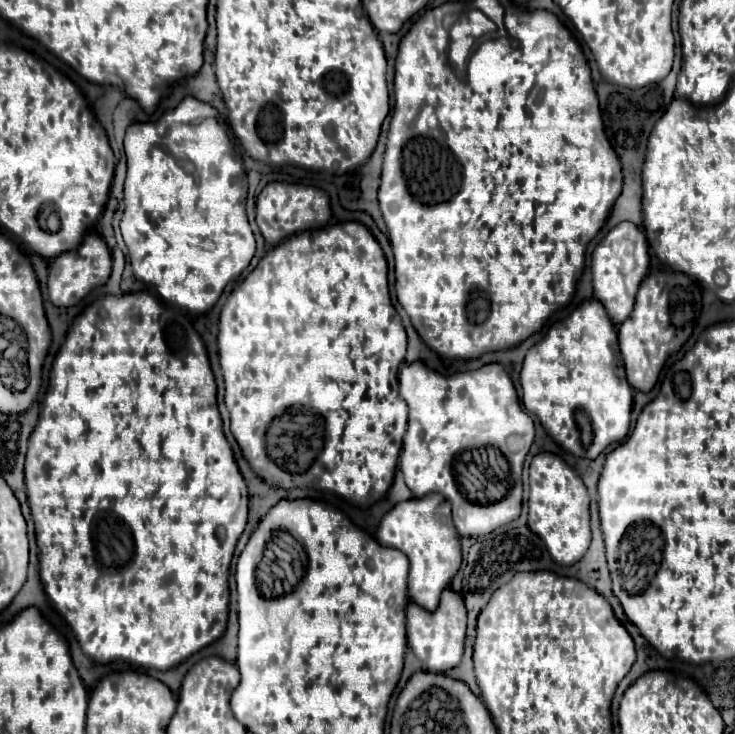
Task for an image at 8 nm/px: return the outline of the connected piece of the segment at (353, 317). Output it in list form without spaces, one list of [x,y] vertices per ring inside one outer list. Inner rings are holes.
[[[342,222],[342,224],[334,224],[323,230],[306,230],[306,232],[294,234],[286,242],[268,250],[266,256],[260,260],[260,264],[254,268],[254,272],[250,272],[248,278],[242,284],[238,284],[234,288],[234,292],[228,296],[218,324],[218,354],[222,374],[224,374],[224,384],[226,384],[224,402],[230,412],[230,422],[232,422],[230,430],[232,430],[240,450],[242,450],[244,458],[248,460],[250,468],[264,482],[268,482],[268,484],[274,482],[274,486],[278,486],[278,476],[270,476],[270,472],[268,472],[268,466],[274,462],[276,466],[280,466],[282,470],[288,470],[288,474],[292,474],[296,478],[296,482],[284,482],[286,488],[326,488],[326,490],[334,490],[334,492],[342,494],[344,498],[348,498],[356,504],[378,502],[390,488],[390,484],[394,480],[398,456],[402,450],[402,438],[407,429],[408,406],[404,406],[404,400],[398,394],[398,370],[400,370],[400,364],[406,354],[406,330],[402,326],[398,312],[394,310],[394,306],[390,302],[386,274],[388,274],[388,266],[386,266],[384,252],[380,248],[380,244],[374,240],[374,236],[370,234],[370,230],[360,222]],[[290,410],[300,412],[298,422],[294,420],[294,428],[286,428],[284,436],[278,430],[280,436],[276,436],[276,440],[270,440],[270,436],[266,432],[270,422],[274,418],[282,416],[282,412],[290,412]],[[290,436],[296,438],[296,450],[290,450],[290,440],[292,440]]]

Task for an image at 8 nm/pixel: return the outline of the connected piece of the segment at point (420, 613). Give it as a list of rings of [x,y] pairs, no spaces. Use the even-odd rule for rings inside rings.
[[[444,590],[436,612],[426,612],[418,604],[410,602],[406,608],[406,636],[410,650],[428,672],[446,672],[450,668],[456,668],[462,660],[466,638],[466,606],[462,602],[462,596],[454,590]]]

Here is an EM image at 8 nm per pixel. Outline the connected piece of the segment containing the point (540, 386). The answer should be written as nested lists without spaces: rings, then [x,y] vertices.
[[[586,300],[578,310],[574,310],[564,324],[552,326],[544,340],[534,344],[524,358],[520,384],[524,390],[522,402],[526,410],[536,414],[546,432],[570,454],[578,458],[594,460],[608,444],[624,440],[630,428],[630,410],[632,410],[632,388],[626,382],[622,372],[622,360],[618,350],[618,336],[614,324],[606,316],[606,310],[598,300]]]

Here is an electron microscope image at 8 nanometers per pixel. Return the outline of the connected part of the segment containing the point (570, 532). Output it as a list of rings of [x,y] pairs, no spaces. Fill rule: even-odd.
[[[540,452],[530,462],[528,526],[538,534],[556,564],[572,566],[590,546],[590,498],[580,476],[556,454]]]

